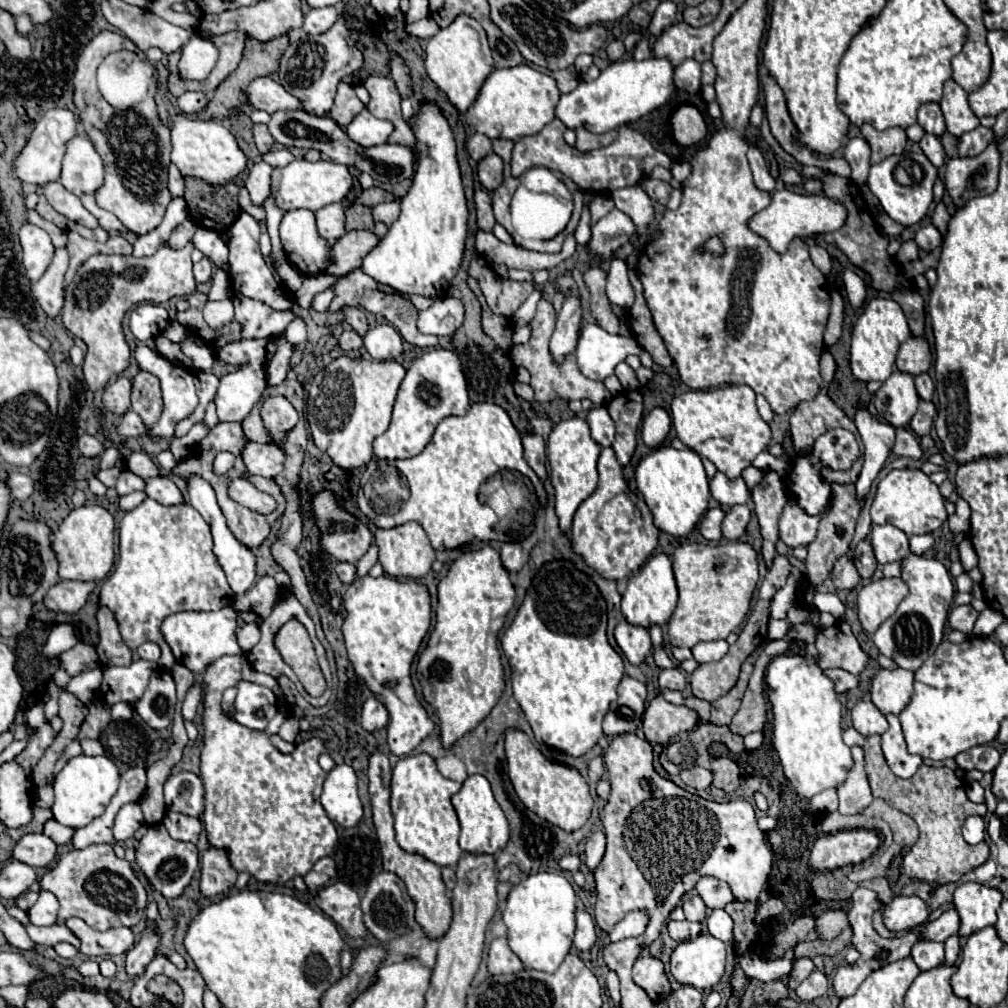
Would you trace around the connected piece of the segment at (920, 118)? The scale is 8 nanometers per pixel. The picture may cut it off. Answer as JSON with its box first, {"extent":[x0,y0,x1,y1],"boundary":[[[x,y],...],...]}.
{"extent":[917,102,945,136],"boundary":[[[935,102],[923,104],[919,108],[919,114],[917,114],[917,124],[925,132],[929,132],[929,134],[943,136],[943,132],[945,132],[945,120],[943,120],[943,114],[941,114],[939,104],[935,104]]]}

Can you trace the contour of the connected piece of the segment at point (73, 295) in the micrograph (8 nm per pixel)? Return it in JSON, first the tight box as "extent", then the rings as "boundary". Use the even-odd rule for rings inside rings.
{"extent":[63,242,195,390],"boundary":[[[190,242],[183,250],[173,250],[167,244],[147,258],[135,256],[91,256],[67,286],[63,324],[65,328],[87,344],[83,374],[89,390],[101,390],[117,374],[125,372],[131,364],[131,350],[123,336],[123,316],[137,302],[167,302],[173,296],[189,296],[195,292],[191,253],[195,246]],[[89,298],[89,300],[85,300]],[[93,298],[93,300],[91,300]]]}

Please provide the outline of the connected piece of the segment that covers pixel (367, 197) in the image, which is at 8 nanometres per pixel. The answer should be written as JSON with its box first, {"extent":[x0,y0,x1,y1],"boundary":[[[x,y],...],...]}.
{"extent":[359,188,393,208],"boundary":[[[367,188],[367,190],[363,190],[363,194],[359,196],[359,202],[363,204],[363,206],[369,206],[369,208],[373,208],[373,206],[377,206],[377,204],[381,204],[381,202],[391,202],[393,200],[393,194],[389,194],[389,192],[385,192],[385,190],[381,190],[381,188]]]}

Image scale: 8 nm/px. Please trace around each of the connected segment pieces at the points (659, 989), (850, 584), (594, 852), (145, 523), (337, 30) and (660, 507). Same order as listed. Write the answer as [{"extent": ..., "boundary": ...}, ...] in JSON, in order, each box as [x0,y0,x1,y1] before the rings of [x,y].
[{"extent":[633,956,671,1002],"boundary":[[[653,956],[637,958],[633,966],[633,982],[637,986],[643,986],[643,990],[653,1002],[661,1002],[671,992],[663,964]]]},{"extent":[831,554,861,590],"boundary":[[[849,554],[835,562],[835,568],[831,572],[831,580],[839,590],[853,590],[861,582],[861,576],[857,574],[857,568],[855,568],[853,558]]]},{"extent":[585,830,605,870],"boundary":[[[599,830],[595,832],[589,840],[587,840],[587,846],[585,846],[585,864],[595,870],[595,866],[601,862],[605,854],[605,832]]]},{"extent":[99,498,235,650],"boundary":[[[147,498],[121,518],[119,562],[101,586],[99,604],[113,612],[131,650],[149,642],[149,620],[163,620],[181,610],[215,610],[233,600],[235,594],[213,554],[209,524],[193,506],[161,506]]]},{"extent":[279,10,363,116],"boundary":[[[343,10],[341,18],[325,34],[317,34],[317,36],[303,34],[301,38],[293,40],[285,50],[279,66],[279,80],[287,92],[291,92],[295,98],[299,98],[305,104],[305,110],[309,114],[323,116],[325,112],[329,112],[333,106],[337,84],[345,76],[361,68],[363,56],[361,52],[353,52],[349,44],[351,44],[351,38],[347,28],[347,12]]]},{"extent":[635,446,711,536],"boundary":[[[661,446],[653,450],[639,462],[635,470],[635,480],[639,492],[653,512],[655,526],[667,534],[687,536],[707,512],[707,502],[711,496],[709,484],[703,462],[693,450],[675,450],[671,446]]]}]

